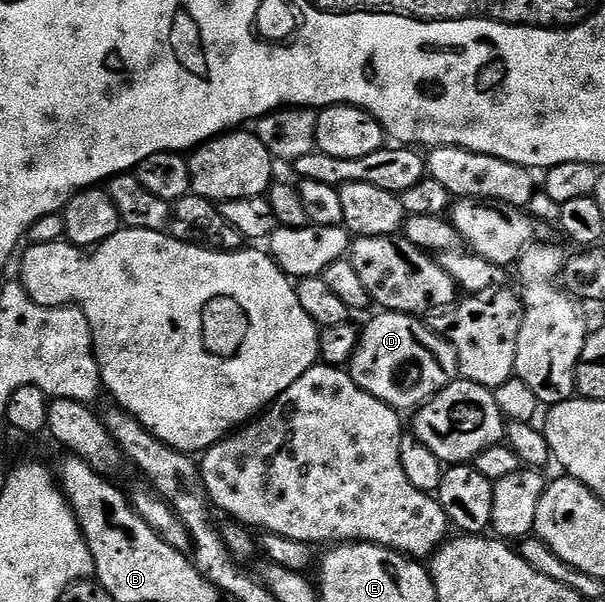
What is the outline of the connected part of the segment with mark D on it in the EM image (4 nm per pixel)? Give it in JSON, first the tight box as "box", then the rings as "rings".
{"box":[350,310,460,414],"rings":[[[383,310],[377,313],[368,325],[363,325],[360,341],[350,361],[350,375],[359,388],[366,390],[374,398],[386,402],[401,413],[408,414],[421,408],[430,397],[438,394],[457,379],[460,370],[458,354],[454,346],[450,346],[448,340],[442,339],[421,317]]]}

